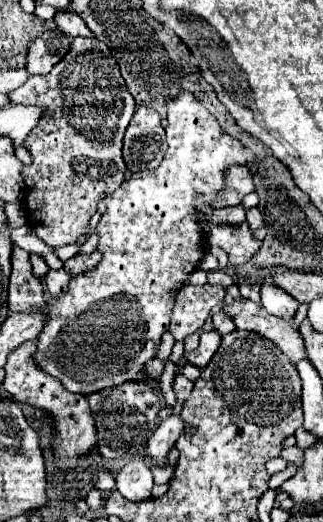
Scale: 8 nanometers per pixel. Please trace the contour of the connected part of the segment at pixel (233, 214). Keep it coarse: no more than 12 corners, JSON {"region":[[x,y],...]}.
{"region":[[195,201],[199,210],[215,224],[241,224],[245,210],[241,204],[233,208],[213,210],[203,203]]}

